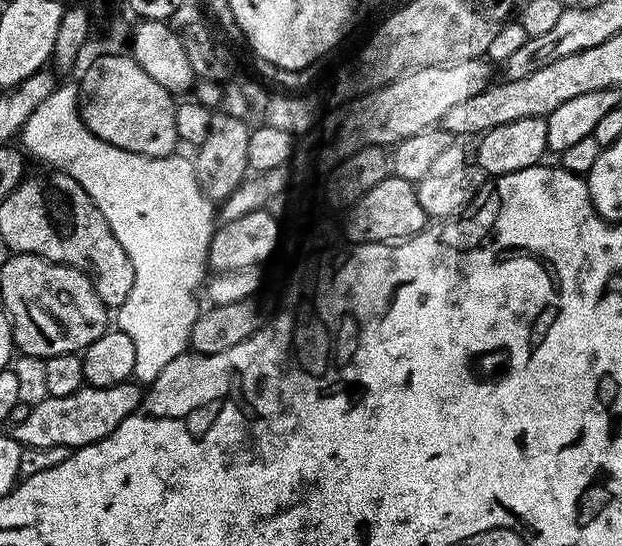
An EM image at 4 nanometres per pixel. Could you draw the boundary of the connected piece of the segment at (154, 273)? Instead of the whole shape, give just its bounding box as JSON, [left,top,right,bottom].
[18,82,214,385]

